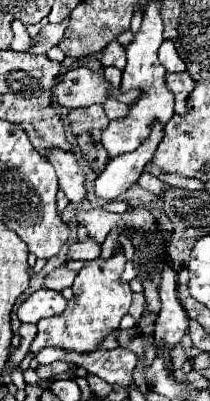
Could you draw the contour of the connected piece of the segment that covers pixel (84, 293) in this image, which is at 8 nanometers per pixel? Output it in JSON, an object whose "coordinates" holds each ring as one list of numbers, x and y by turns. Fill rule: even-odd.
{"coordinates":[[117,251,111,259,103,261,93,259,87,263,85,269,79,271,75,283,73,283,73,293,75,297,67,303,67,311,59,317,43,319,37,325,37,337,31,343,31,353,37,355,43,347,59,347,65,351,75,351,75,353,93,353,101,347,103,339,119,329,119,321,123,315,129,311,131,305,131,289,129,285,119,283,119,275,123,273,125,267,125,257,123,251]]}

